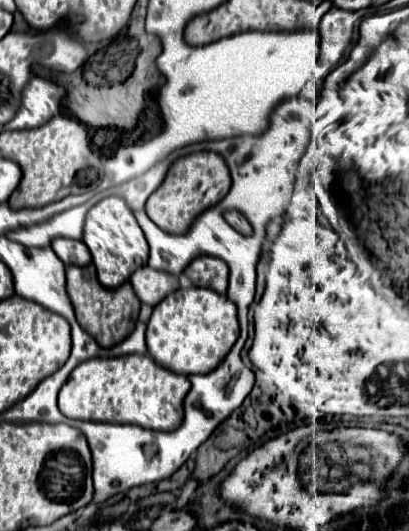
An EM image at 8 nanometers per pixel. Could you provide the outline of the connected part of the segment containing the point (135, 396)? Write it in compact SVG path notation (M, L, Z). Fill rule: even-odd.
M149 354L91 358L81 362L59 392L59 410L67 418L135 424L149 430L175 430L183 422L183 400L191 384L183 374L155 364Z

